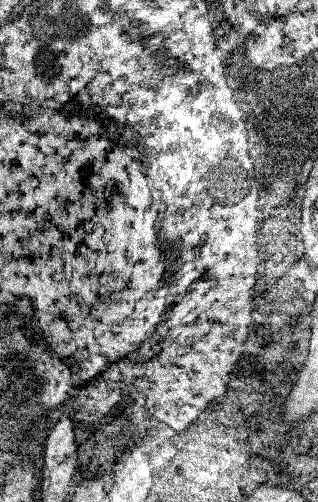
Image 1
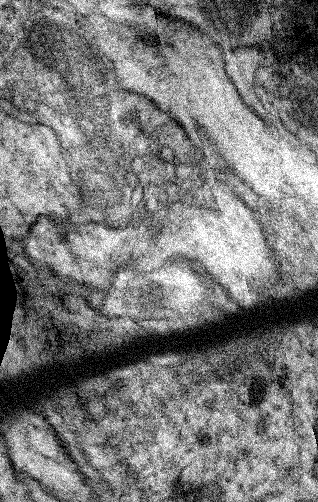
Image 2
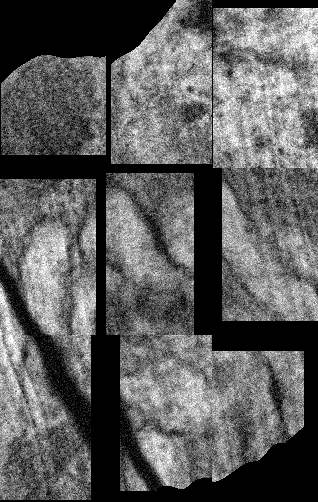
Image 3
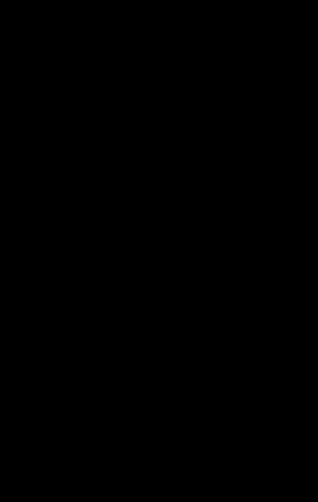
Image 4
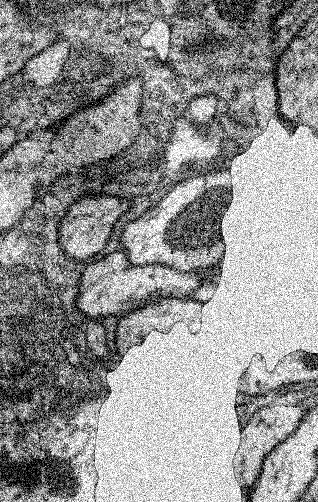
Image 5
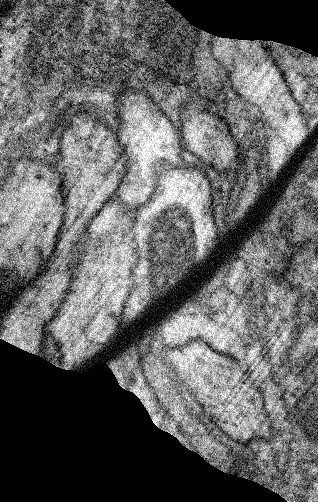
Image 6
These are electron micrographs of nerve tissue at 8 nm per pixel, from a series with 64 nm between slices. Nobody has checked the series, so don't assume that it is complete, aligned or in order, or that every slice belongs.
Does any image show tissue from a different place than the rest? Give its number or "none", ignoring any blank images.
1

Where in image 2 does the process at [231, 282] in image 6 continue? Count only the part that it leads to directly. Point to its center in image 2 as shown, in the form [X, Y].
[154, 239]

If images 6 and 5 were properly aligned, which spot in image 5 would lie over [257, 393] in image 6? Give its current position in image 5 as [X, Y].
[292, 26]

